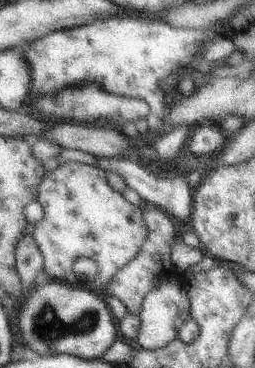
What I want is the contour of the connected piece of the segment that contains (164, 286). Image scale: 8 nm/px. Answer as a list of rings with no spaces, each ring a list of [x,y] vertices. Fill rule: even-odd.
[[[181,278],[168,279],[160,281],[144,299],[140,310],[140,329],[137,342],[142,349],[154,351],[162,349],[168,343],[177,339],[178,332],[182,324],[188,319],[190,313],[189,297],[185,288],[182,286]]]

